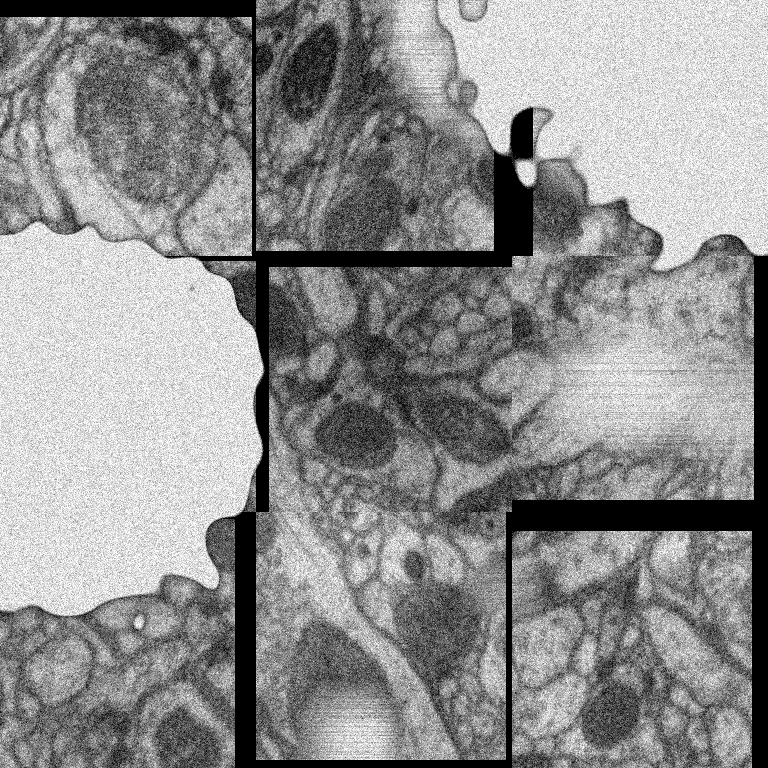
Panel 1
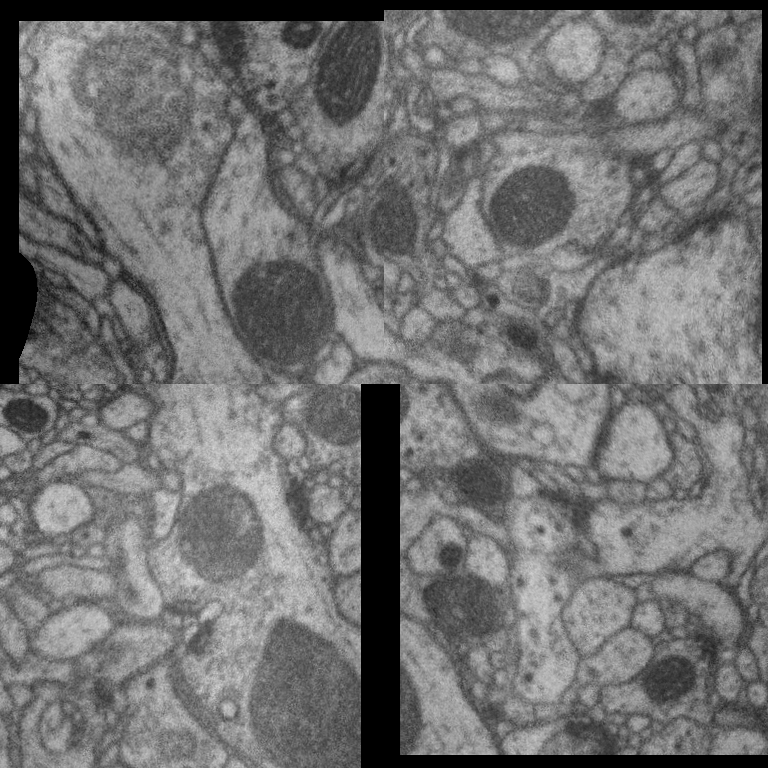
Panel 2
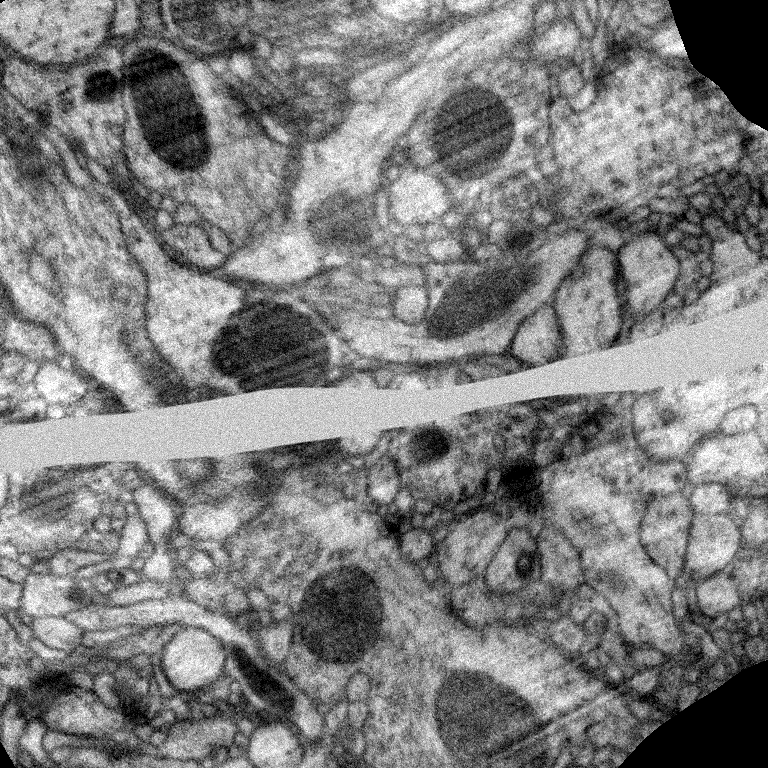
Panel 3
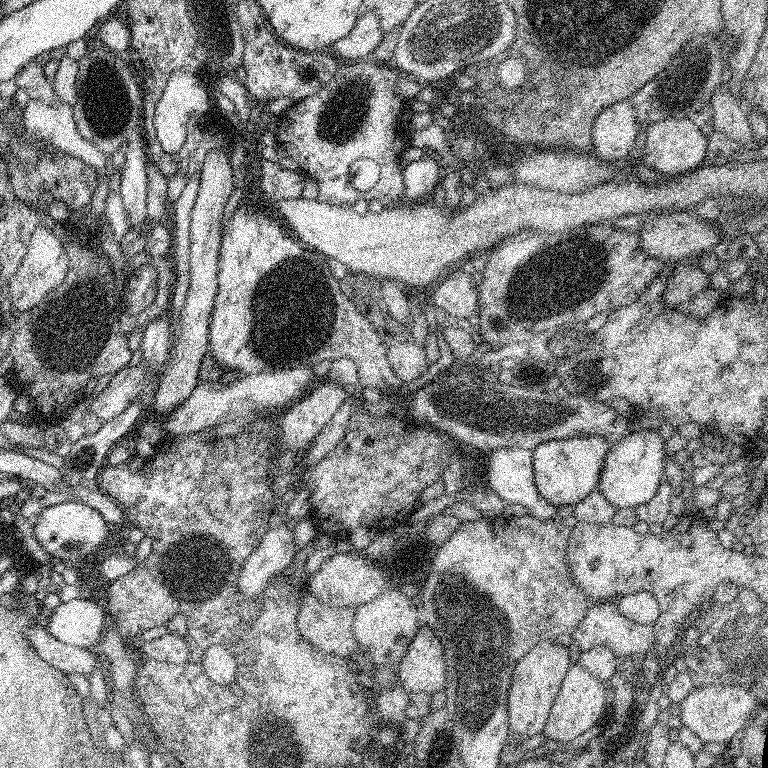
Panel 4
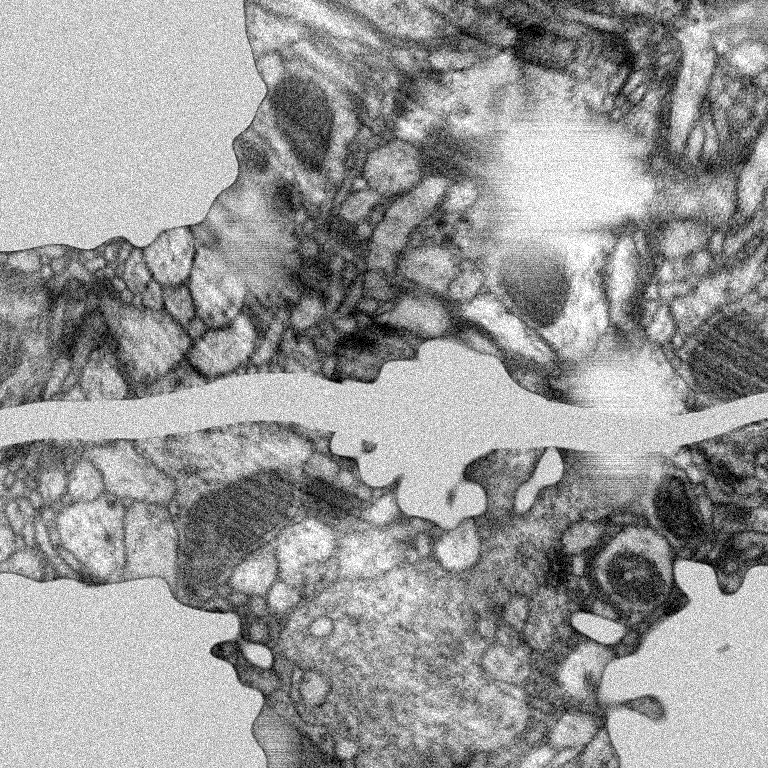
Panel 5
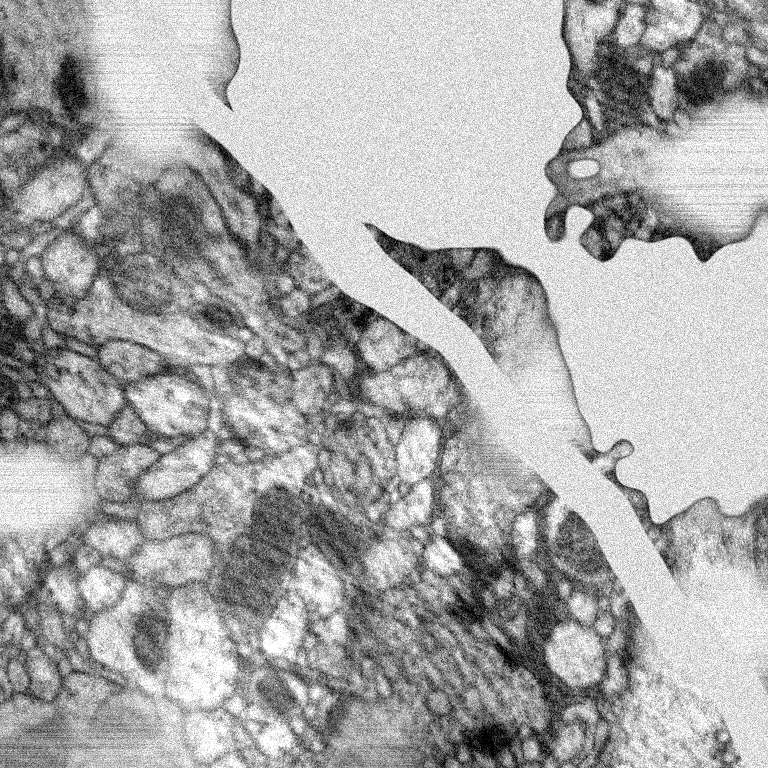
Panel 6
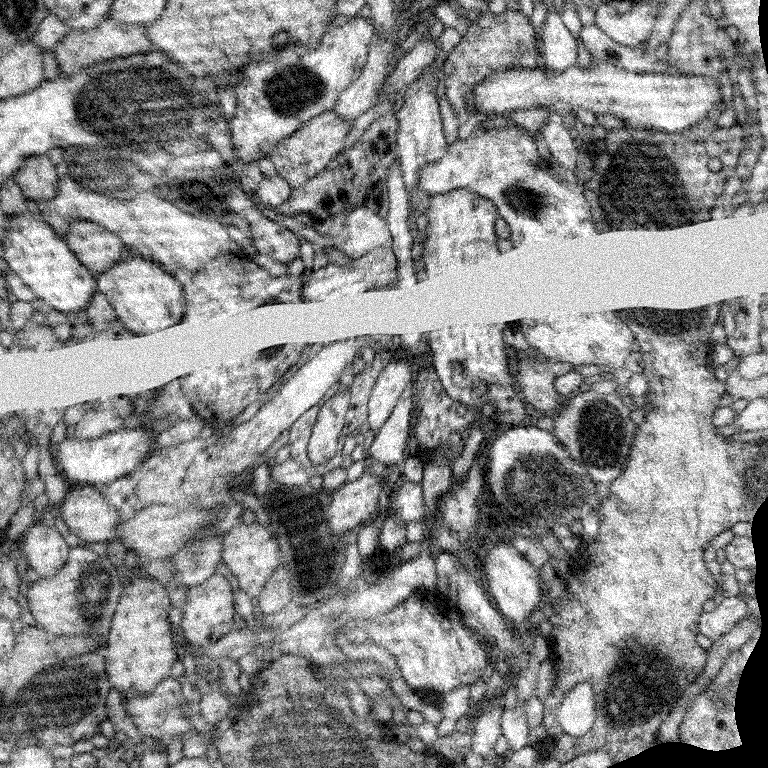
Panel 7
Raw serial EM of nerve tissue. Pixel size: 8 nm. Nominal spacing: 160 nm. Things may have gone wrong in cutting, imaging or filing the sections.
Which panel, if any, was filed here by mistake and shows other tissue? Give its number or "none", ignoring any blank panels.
none

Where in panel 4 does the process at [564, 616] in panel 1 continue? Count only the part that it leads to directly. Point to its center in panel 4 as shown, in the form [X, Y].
[540, 674]

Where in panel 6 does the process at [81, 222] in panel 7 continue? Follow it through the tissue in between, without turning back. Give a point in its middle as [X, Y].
[127, 361]

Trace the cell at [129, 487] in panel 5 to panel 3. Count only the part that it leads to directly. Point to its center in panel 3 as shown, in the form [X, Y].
[716, 458]

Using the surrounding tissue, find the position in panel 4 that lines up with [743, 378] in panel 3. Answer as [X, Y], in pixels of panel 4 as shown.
[665, 575]

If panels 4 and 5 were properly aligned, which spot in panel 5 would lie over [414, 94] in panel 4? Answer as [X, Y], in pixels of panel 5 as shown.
[510, 15]

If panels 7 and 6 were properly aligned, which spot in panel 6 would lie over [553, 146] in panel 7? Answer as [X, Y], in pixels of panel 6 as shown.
[611, 236]

